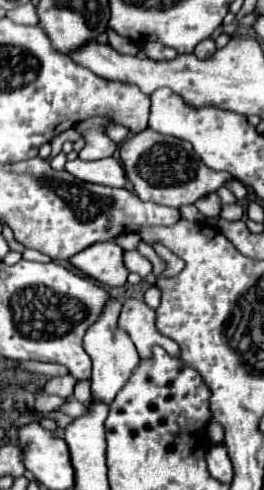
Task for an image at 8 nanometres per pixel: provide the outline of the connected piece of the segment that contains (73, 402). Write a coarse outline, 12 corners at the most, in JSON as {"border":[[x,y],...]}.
{"border":[[67,397],[57,411],[75,417],[85,415],[87,407],[75,397]]}

